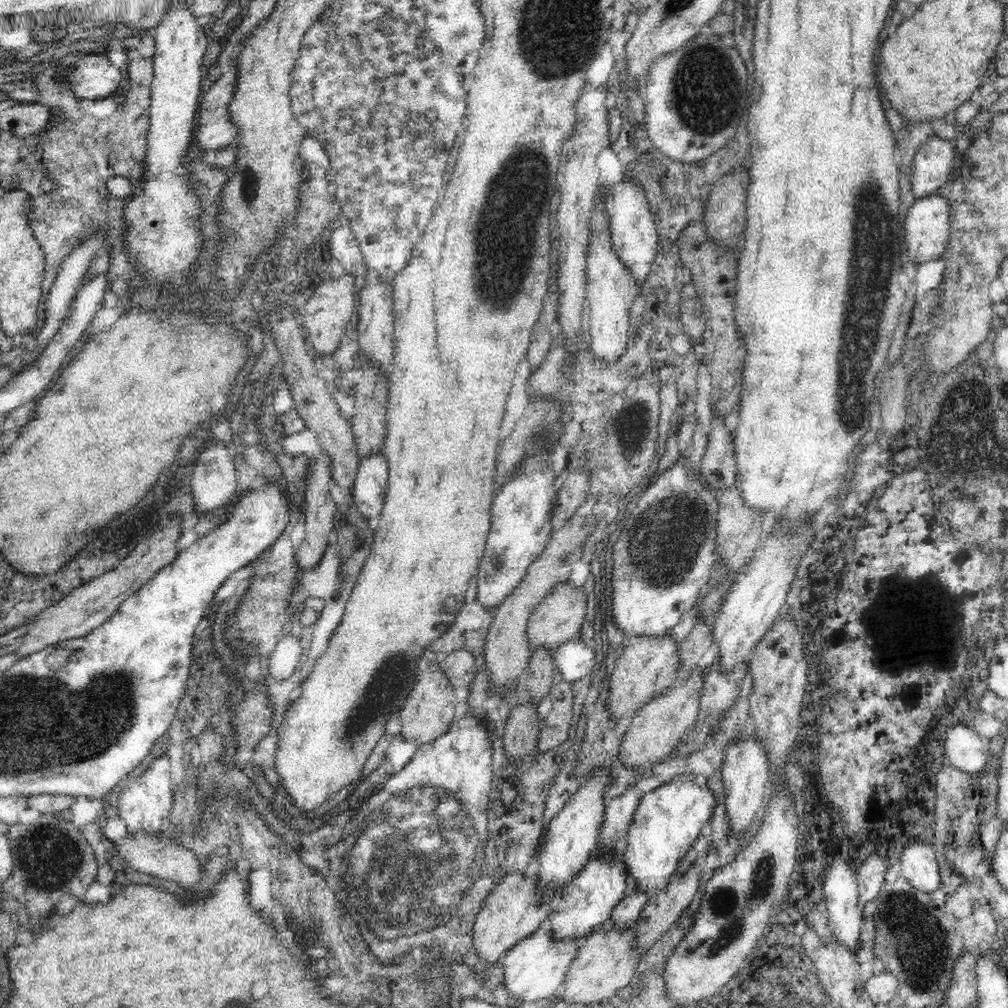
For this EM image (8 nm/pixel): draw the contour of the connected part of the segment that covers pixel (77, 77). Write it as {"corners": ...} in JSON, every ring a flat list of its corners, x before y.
{"corners":[[82,56,68,68,68,84,79,99,102,100,116,94,122,70,114,68,106,56]]}

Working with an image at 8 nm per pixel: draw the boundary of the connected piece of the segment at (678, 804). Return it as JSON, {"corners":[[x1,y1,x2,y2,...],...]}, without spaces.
{"corners":[[678,776,662,786,644,793,630,825,627,843,623,851,626,870,630,880,635,881,635,888,640,892,653,895,671,882,676,874,676,866,696,837,702,826,708,824,716,808,716,801,708,788,694,784,692,776]]}

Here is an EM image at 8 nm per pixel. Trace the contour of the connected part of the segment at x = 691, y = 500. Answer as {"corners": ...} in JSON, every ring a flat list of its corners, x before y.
{"corners":[[686,460,674,462,664,474,646,486,633,504,630,516,624,522,624,530,614,544,614,566,612,566,612,616,618,630,627,637,664,636,676,626,680,618,694,607,701,590,709,580,717,564,717,514,719,492,708,482,699,478,699,464,694,476,688,480]]}

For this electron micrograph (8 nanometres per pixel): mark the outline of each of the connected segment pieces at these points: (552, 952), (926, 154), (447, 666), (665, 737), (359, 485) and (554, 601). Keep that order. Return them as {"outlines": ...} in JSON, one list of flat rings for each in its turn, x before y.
{"outlines":[[[535,931,507,951,502,961,505,989,508,994,520,1000,544,1000,548,996,559,994,570,964,576,958,579,946,588,936,578,938,553,938,553,931]],[[936,134,918,146,911,179,917,200,936,193,947,182,950,170,955,166,956,152,955,140,942,139]],[[456,650,445,655,439,660,439,666,454,689,461,686,470,687,478,670,474,655,466,650]],[[691,672,690,676,676,688,667,688,662,695,652,698,642,708,633,714,632,724,623,736,619,746,619,761,628,768,652,768,654,764,664,762,673,754,683,737,697,720,699,711,698,699,702,696,703,679,702,672]],[[382,452,370,454,359,461,349,504,357,509,362,518,370,519,381,514,388,484,388,467]],[[570,579,554,586,550,594,542,600,542,604,530,615,526,629,527,643,536,646,531,652,540,648,555,652,562,643,578,639,585,618,586,597,582,586,575,586]]]}

